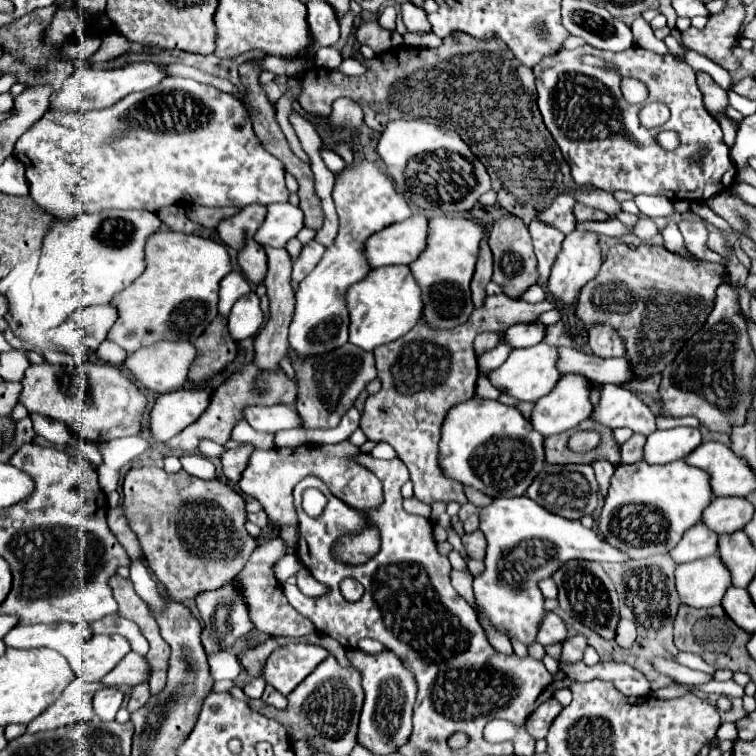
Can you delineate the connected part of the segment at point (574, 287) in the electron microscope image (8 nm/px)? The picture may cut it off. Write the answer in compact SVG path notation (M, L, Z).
M570 232L564 242L562 242L562 250L552 266L552 274L548 280L548 290L550 294L560 300L564 306L574 306L578 300L578 294L582 290L584 284L588 284L592 278L596 278L598 270L602 264L602 256L600 256L600 246L598 246L598 236L596 234L588 234L588 232Z

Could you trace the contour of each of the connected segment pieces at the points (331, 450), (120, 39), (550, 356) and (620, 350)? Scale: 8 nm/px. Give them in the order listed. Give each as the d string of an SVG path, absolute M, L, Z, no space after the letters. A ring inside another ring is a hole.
M344 440L340 444L332 444L332 446L298 446L298 448L256 450L238 482L240 490L246 496L256 498L264 506L264 510L270 518L270 524L272 524L272 530L266 532L264 538L258 538L256 544L262 546L264 542L270 542L272 538L276 538L274 530L282 530L284 526L298 524L294 502L292 502L292 488L308 474L322 478L330 492L336 498L340 498L342 502L348 502L348 506L352 506L354 510L360 510L360 512L376 510L376 506L380 506L380 502L384 502L382 482L376 478L376 474L372 474L370 470L366 470L354 462L354 456L358 452L360 450L354 444L350 444L348 440Z
M112 30L102 36L102 44L100 44L98 52L90 56L90 62L96 64L96 62L114 60L122 54L128 54L130 50L132 50L132 42L128 42L128 38L124 38L118 30Z
M544 342L532 346L532 348L520 348L520 350L512 350L510 356L506 358L506 362L492 370L488 374L490 382L494 388L498 388L500 392L508 392L510 396L522 400L522 402L536 402L538 398L546 396L558 382L560 372L556 370L556 358L558 352L554 346L548 346Z
M606 324L592 326L592 330L588 332L588 342L590 342L592 352L600 358L620 358L620 356L624 356L624 346L622 346L620 336L616 334L614 328L610 328Z

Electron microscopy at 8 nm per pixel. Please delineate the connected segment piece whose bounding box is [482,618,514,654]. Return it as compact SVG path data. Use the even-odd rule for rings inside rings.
M484 618L484 622L482 622L482 628L486 630L488 640L490 640L490 644L492 644L496 650L500 650L500 652L504 652L504 654L514 654L510 640L508 640L508 638L504 638L502 634L498 634L498 632L488 624L488 620L486 620L486 618Z

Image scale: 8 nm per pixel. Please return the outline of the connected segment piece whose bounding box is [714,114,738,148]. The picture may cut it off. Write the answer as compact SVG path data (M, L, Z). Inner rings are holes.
M716 114L714 116L720 123L720 126L724 134L724 141L726 142L729 148L732 148L735 142L735 137L737 132L736 125L738 122L724 115Z

